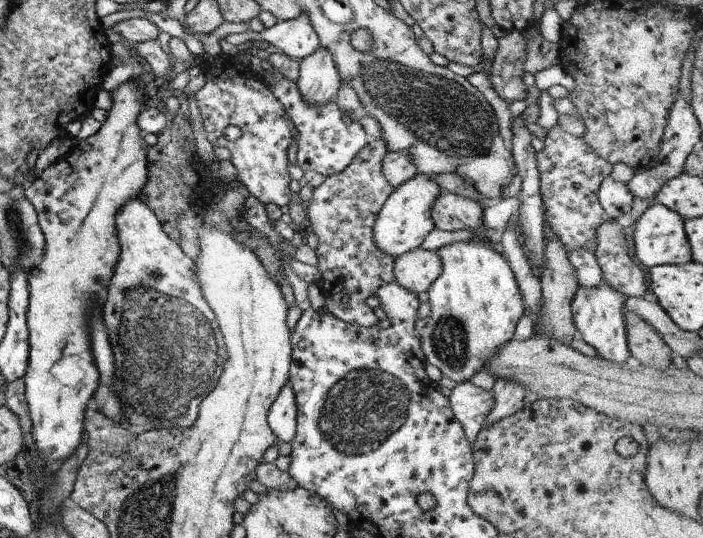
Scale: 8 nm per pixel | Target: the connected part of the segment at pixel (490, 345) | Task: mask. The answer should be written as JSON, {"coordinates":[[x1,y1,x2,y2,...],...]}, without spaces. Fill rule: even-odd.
{"coordinates":[[466,240,442,246,437,250,442,260,442,274,427,290,430,303,428,322,420,330,420,340,426,363,436,366,442,376,456,384,468,382,496,354,500,346,510,342,518,320,525,314,525,304,516,284,516,276,497,244,488,240]]}

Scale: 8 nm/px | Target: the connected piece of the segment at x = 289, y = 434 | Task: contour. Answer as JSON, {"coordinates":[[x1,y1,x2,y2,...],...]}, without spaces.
{"coordinates":[[288,382,267,412,270,430,277,442,292,442,297,428,298,408,292,385]]}

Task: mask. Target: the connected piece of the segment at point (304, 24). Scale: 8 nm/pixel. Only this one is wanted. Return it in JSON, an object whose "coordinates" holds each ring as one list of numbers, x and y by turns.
{"coordinates":[[307,14,277,22,274,26,265,28,260,37,271,44,272,48,278,48,279,52,284,52,290,58,300,61,310,56,312,52,316,52,320,44,318,34,312,28]]}

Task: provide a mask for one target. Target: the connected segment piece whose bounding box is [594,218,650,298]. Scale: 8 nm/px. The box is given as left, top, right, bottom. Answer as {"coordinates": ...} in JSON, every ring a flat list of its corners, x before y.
{"coordinates":[[606,218,596,232,598,242,594,253,605,282,628,297,640,298,648,291,649,282,628,254,627,244,621,239,622,231,618,220]]}

